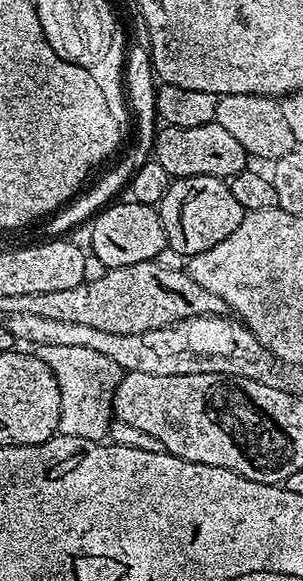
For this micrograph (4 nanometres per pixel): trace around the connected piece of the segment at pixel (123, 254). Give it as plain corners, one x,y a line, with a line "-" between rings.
133,200
115,201
93,219
90,250
98,263
107,270
124,268
128,264
152,262
161,250
167,249
166,233
162,217
153,206
145,206

